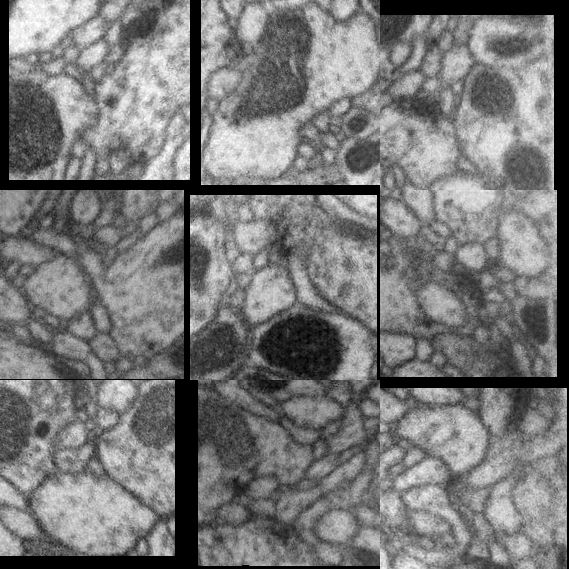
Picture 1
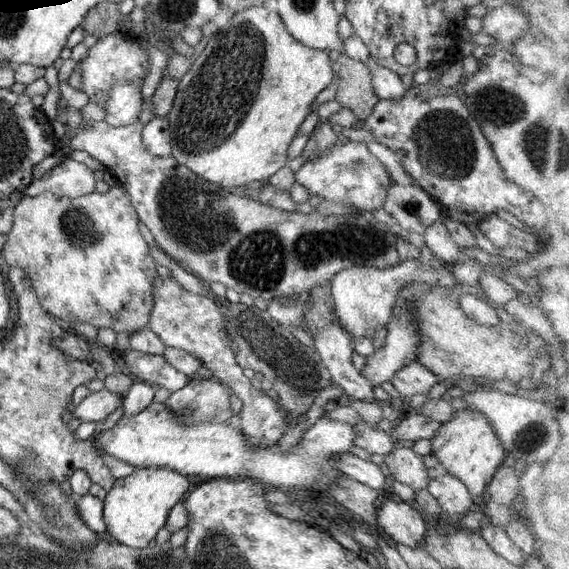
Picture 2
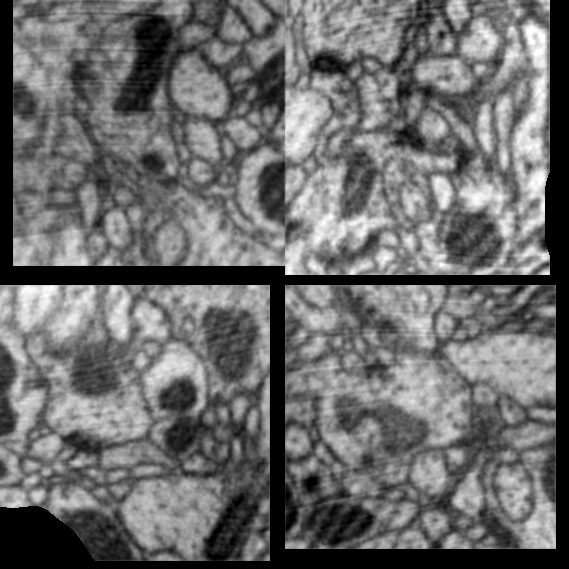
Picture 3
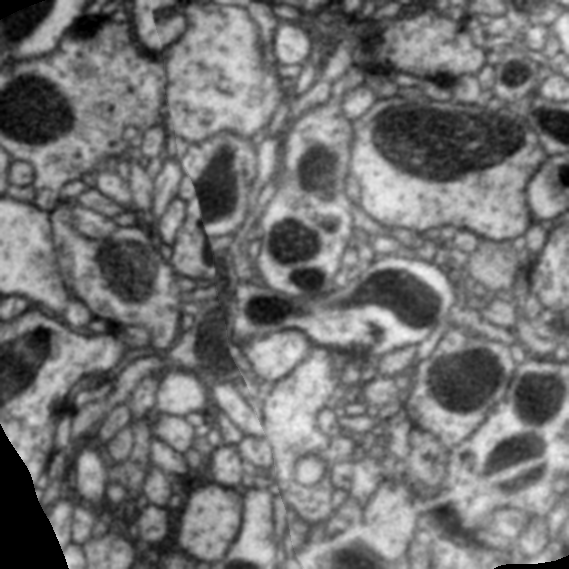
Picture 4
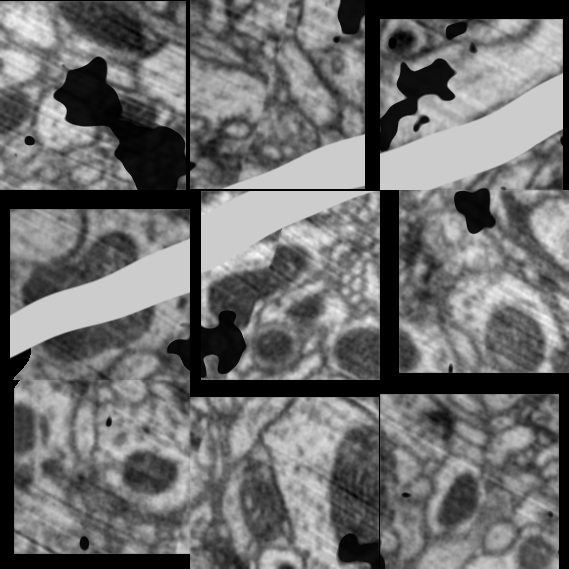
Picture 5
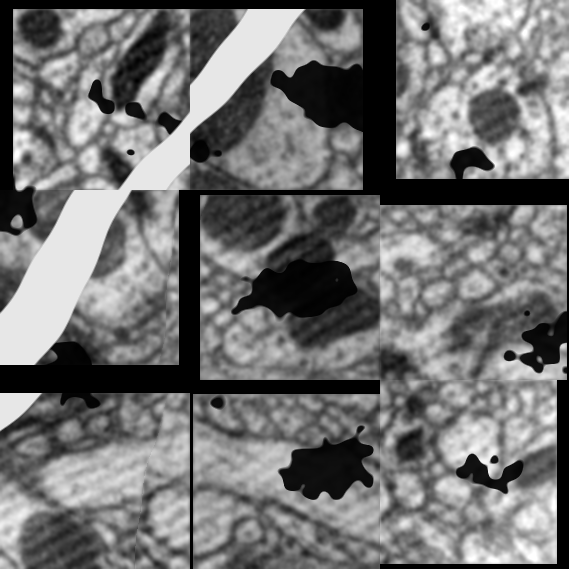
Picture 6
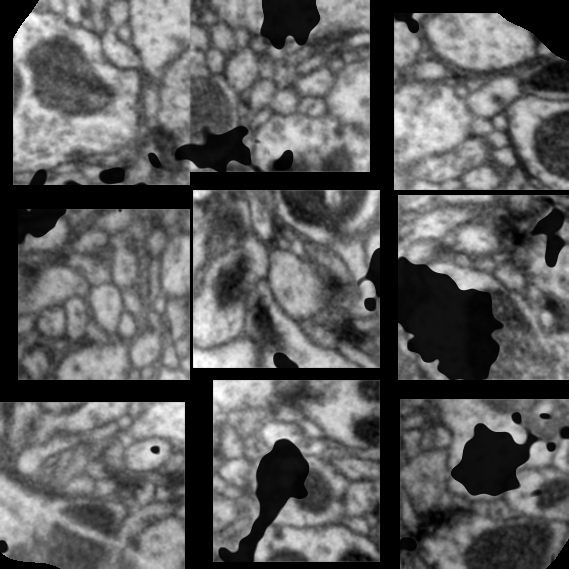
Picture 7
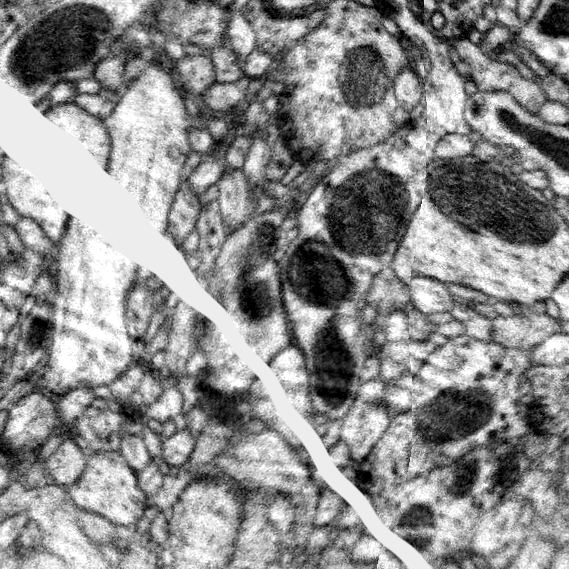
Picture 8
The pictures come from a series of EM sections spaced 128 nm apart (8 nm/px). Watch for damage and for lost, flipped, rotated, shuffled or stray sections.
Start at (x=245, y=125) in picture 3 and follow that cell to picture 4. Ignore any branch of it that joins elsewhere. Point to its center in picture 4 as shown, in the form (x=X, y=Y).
(x=225, y=467)

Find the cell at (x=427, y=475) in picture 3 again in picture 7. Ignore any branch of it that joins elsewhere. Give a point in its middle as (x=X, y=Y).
(x=240, y=71)

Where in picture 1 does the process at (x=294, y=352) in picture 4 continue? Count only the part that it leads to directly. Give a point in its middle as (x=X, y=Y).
(x=327, y=349)

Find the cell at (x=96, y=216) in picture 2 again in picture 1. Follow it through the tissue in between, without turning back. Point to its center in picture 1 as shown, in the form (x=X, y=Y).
(x=55, y=284)

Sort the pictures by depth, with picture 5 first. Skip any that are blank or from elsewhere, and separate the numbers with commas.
5, 6, 8, 2, 4, 7, 1, 3

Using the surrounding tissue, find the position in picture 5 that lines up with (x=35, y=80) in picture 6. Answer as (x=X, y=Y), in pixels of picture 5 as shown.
(x=551, y=495)

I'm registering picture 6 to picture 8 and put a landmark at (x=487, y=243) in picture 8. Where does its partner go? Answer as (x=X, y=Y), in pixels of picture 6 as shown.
(x=271, y=97)

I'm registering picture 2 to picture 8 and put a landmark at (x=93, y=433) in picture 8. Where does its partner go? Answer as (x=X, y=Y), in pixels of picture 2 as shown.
(x=418, y=467)

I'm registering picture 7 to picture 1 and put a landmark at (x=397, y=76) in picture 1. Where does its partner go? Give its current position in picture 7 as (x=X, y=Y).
(x=437, y=538)

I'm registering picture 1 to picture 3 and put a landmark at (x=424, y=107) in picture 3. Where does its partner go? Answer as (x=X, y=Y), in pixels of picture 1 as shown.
(x=89, y=221)

